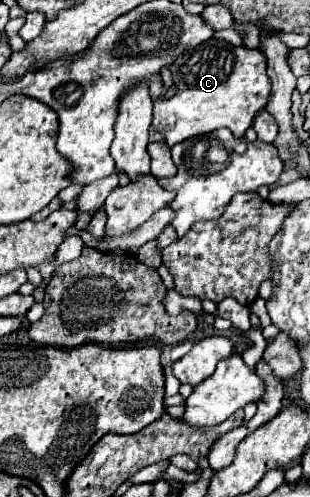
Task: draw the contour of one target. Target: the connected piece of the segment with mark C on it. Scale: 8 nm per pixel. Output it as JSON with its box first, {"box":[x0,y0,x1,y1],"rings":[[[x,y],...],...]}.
{"box":[153,39,271,147],"rings":[[[209,39],[201,45],[185,51],[183,55],[179,55],[171,63],[173,85],[177,89],[175,95],[173,97],[157,97],[153,101],[153,127],[155,127],[155,131],[159,131],[165,137],[169,147],[173,147],[173,145],[177,145],[189,137],[211,133],[211,131],[221,129],[221,127],[231,129],[231,133],[241,139],[245,135],[245,131],[251,127],[253,115],[261,107],[267,105],[271,81],[269,81],[265,69],[267,69],[267,59],[261,51],[247,49],[245,45],[235,47],[235,45],[221,41],[221,39]]]}

